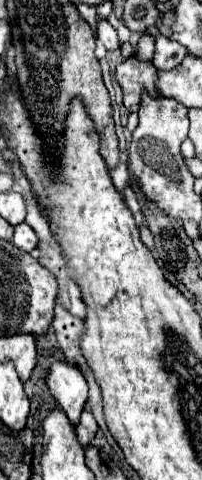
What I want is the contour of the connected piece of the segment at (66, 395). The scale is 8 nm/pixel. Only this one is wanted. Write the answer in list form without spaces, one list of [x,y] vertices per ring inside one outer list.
[[[56,361],[50,367],[46,383],[48,383],[50,395],[54,397],[58,407],[68,415],[70,423],[76,425],[80,421],[80,413],[82,413],[82,409],[86,405],[86,397],[88,397],[88,385],[86,385],[86,379],[82,377],[82,373],[78,371],[78,367]]]

